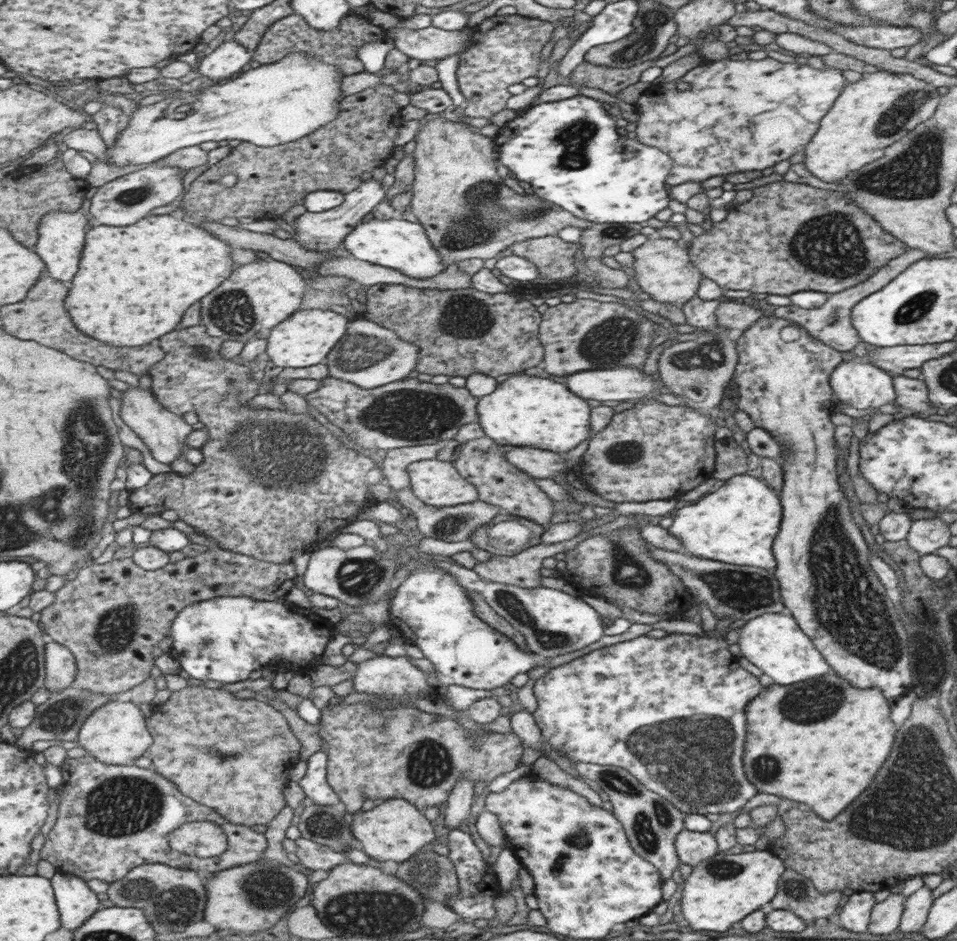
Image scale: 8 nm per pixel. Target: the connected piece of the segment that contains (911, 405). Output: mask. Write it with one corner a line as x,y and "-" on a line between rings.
900,375
893,377
892,383
897,397
895,403
900,406
899,410
918,416
931,406
931,401
928,399
928,387
921,378
913,380
913,378

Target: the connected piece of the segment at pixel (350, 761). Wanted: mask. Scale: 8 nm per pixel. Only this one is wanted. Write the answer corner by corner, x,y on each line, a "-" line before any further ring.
341,701
341,704
327,704
321,708
319,735
327,745
327,782
339,794
347,814
357,813
365,798
373,801
379,798
403,798
421,809
431,806
439,808
459,777
469,777
471,782
480,780
487,786
499,774
513,770
522,755
521,746
517,744
520,738
513,732
487,731
487,735
483,732
481,738
473,740
453,719
425,713
407,705
395,705
391,707
391,712
391,718
385,717
367,702
345,704

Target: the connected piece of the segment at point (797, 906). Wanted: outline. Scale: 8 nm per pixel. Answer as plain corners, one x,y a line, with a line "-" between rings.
786,868
779,879
777,898
773,898
767,908
785,908
807,924
813,924
817,918
827,918
830,914
837,913
839,899
843,894
839,891
821,894
815,890
813,883
812,879

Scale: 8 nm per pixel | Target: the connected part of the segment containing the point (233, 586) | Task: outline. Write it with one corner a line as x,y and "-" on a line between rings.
213,546
206,551
169,563
162,569
145,570
134,561
133,557
123,560
112,559
103,564
92,564
79,569
77,574
70,578
56,593
59,600
59,612
53,616
51,605
39,612
39,622
43,630
53,642
63,644
71,650
77,662
77,676
71,682
71,687
82,693
119,694
127,692
141,684
151,676
151,668
155,666
153,650
165,642
171,634
171,625
180,612
193,603
199,603
213,597
233,595
250,595
251,598
275,601
283,596
292,586
295,586
297,566
294,562
269,562
249,556
245,553
227,550

